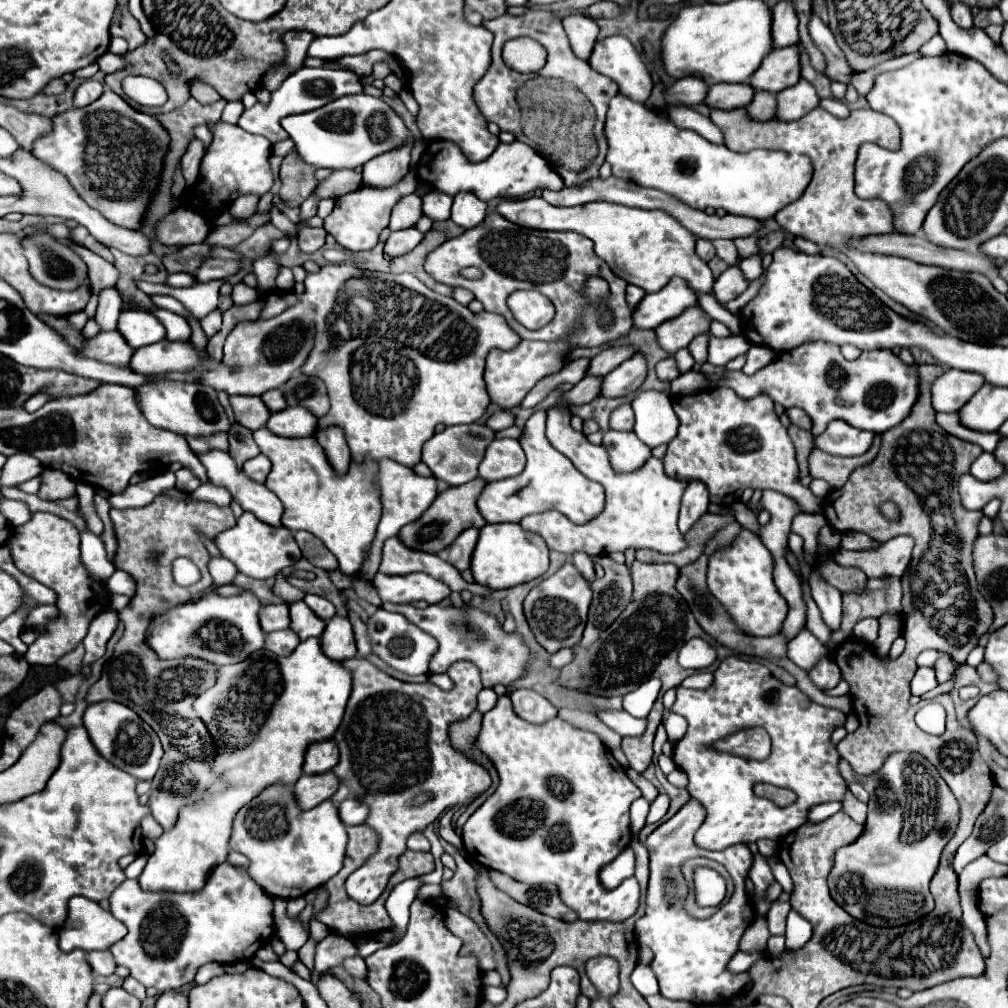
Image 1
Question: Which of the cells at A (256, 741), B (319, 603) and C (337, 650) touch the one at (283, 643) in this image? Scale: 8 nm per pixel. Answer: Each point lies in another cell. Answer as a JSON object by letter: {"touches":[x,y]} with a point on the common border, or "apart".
{"A":{"touches":[281,655]},"B":"apart","C":"apart"}

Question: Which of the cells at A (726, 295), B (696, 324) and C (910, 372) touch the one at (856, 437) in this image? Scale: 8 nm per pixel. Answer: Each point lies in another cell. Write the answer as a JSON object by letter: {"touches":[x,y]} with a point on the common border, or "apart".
{"A":"apart","B":"apart","C":{"touches":[849,423]}}

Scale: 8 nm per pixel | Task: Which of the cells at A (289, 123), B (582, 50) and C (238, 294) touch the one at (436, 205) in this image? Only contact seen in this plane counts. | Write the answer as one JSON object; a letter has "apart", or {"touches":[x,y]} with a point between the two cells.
{"A":"apart","B":"apart","C":"apart"}

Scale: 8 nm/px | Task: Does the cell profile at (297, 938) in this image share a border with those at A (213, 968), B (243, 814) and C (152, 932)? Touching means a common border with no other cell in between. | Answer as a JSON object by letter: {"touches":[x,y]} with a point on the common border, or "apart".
{"A":"apart","B":{"touches":[312,890]},"C":{"touches":[273,917]}}

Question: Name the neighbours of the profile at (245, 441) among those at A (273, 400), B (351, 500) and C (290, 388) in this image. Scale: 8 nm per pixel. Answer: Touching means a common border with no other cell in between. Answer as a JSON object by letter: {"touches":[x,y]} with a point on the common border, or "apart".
{"A":"apart","B":{"touches":[255,442]},"C":"apart"}

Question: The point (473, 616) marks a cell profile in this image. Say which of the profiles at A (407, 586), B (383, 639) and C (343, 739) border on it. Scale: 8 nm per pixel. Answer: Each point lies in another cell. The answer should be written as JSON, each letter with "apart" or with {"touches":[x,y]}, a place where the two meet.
{"A":{"touches":[397,603]},"B":{"touches":[417,627]},"C":{"touches":[472,664]}}

